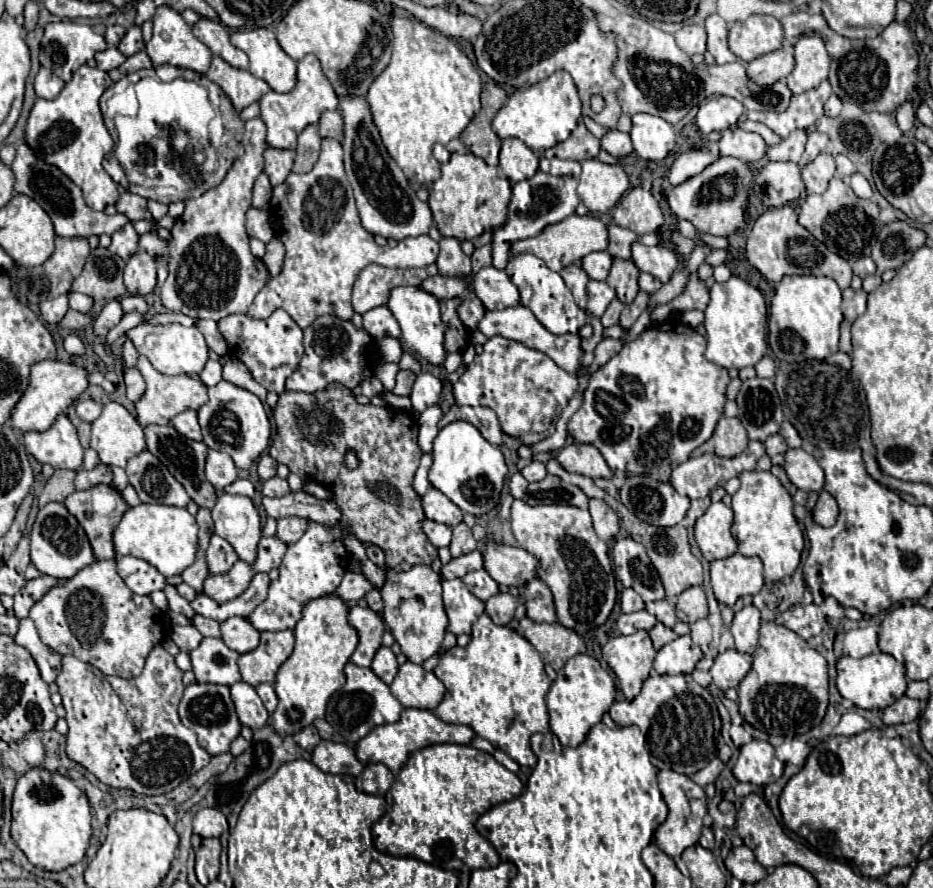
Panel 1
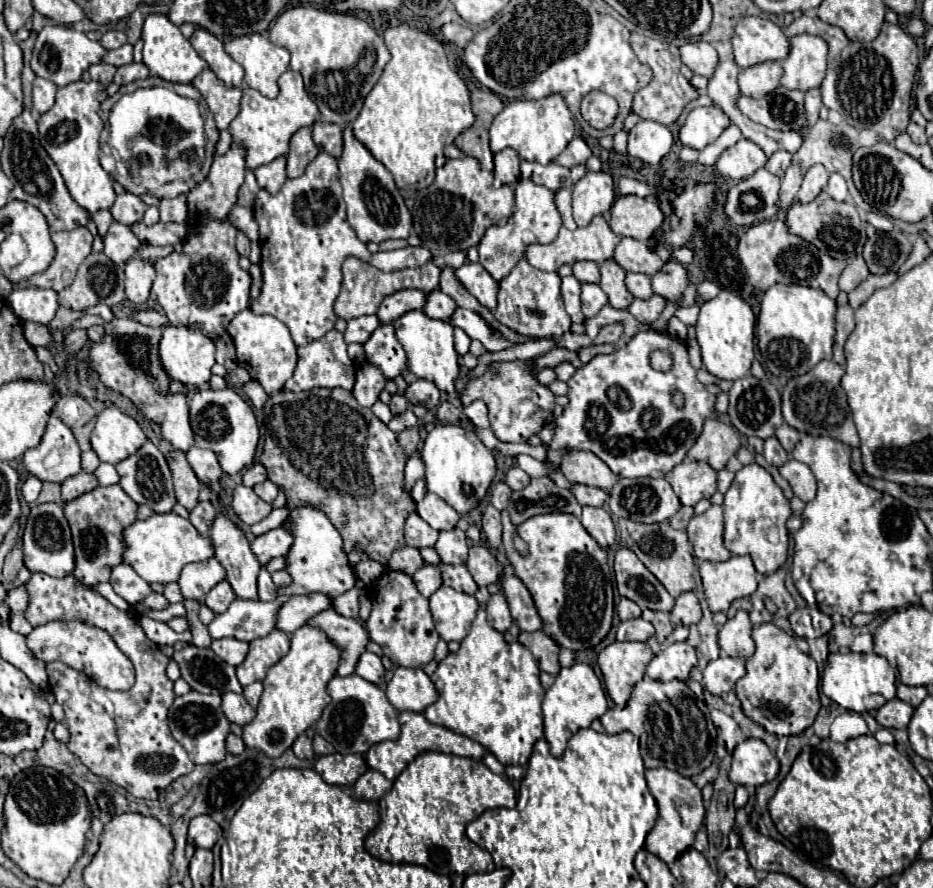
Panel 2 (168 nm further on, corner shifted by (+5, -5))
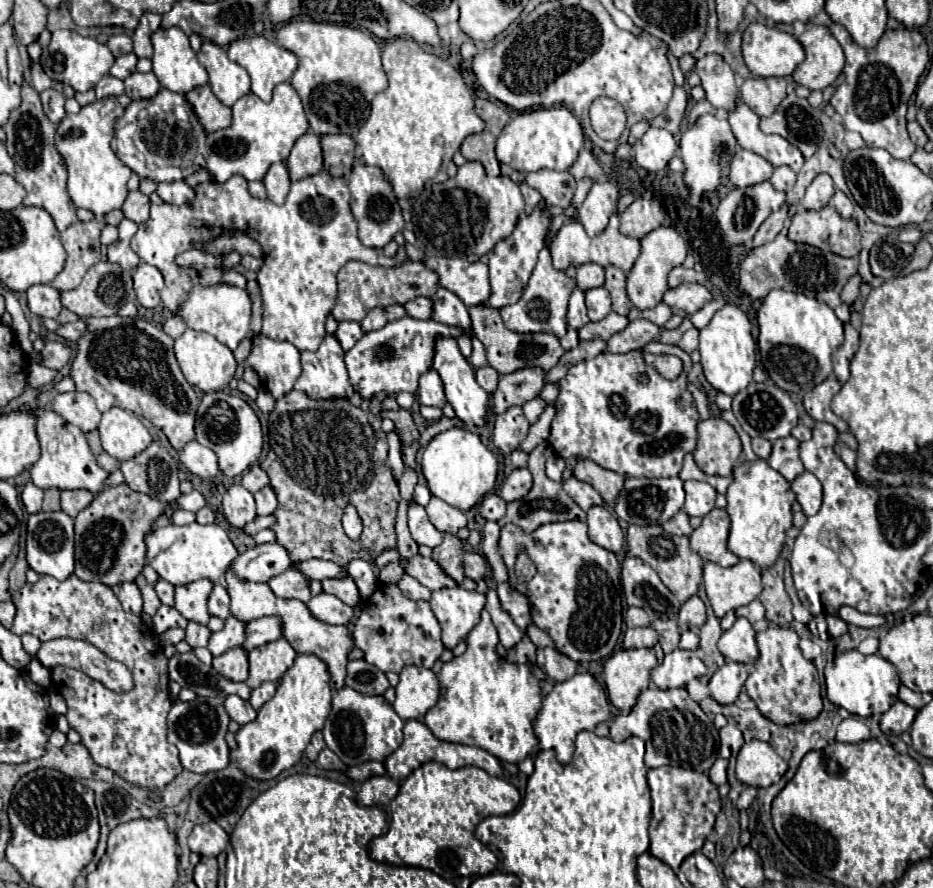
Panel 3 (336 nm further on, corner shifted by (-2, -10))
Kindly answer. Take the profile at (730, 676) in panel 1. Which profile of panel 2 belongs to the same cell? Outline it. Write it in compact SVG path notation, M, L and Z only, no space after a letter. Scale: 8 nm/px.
M721 655L719 659L711 661L705 667L703 683L711 695L723 695L723 693L729 693L743 675L745 675L743 659Z

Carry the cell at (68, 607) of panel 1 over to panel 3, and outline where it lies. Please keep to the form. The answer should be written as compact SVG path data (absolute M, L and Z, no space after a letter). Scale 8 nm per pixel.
M54 638L48 642L42 642L40 650L38 650L38 660L42 662L42 666L46 668L54 668L54 666L66 666L66 668L74 668L74 670L82 670L84 674L88 674L90 678L102 682L106 688L114 690L114 692L130 692L134 688L134 676L130 672L128 666L120 664L118 660L112 660L108 656L104 656L104 652L100 652L94 644L88 644L84 640L74 640L74 638Z

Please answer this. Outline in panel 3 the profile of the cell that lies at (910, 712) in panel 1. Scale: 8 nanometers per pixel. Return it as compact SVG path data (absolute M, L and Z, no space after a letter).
M896 702L888 712L882 714L882 720L880 720L880 728L886 736L900 736L902 732L910 730L912 722L916 718L916 710L904 702Z

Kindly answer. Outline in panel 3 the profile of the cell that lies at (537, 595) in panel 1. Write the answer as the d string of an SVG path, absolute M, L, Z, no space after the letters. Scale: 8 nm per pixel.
M508 582L498 584L496 592L498 592L498 598L500 598L504 610L512 616L516 626L522 632L528 632L528 626L532 624L532 604L530 604L530 600L524 594L520 594L518 590L514 590Z

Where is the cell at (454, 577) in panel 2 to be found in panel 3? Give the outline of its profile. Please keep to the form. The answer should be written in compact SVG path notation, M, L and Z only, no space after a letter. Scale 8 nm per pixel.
M420 554L406 562L406 574L414 576L418 582L422 582L424 586L428 586L430 590L456 588L456 586L460 586L460 584L456 584L456 582L440 568L440 564L436 564L436 560L424 558L424 556L420 556Z

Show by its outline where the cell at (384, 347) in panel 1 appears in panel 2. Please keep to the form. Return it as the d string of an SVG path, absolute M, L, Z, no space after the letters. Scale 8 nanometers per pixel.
M367 363L357 369L353 395L363 407L371 407L379 399L379 393L385 389L385 383L387 381L381 375L381 371L377 371L375 367L369 367L369 363Z

